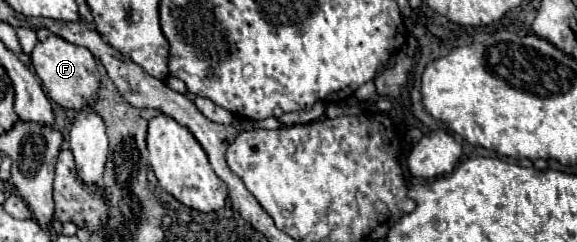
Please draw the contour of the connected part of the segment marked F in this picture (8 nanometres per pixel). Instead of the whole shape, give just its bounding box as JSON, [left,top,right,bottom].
[30,34,100,110]

